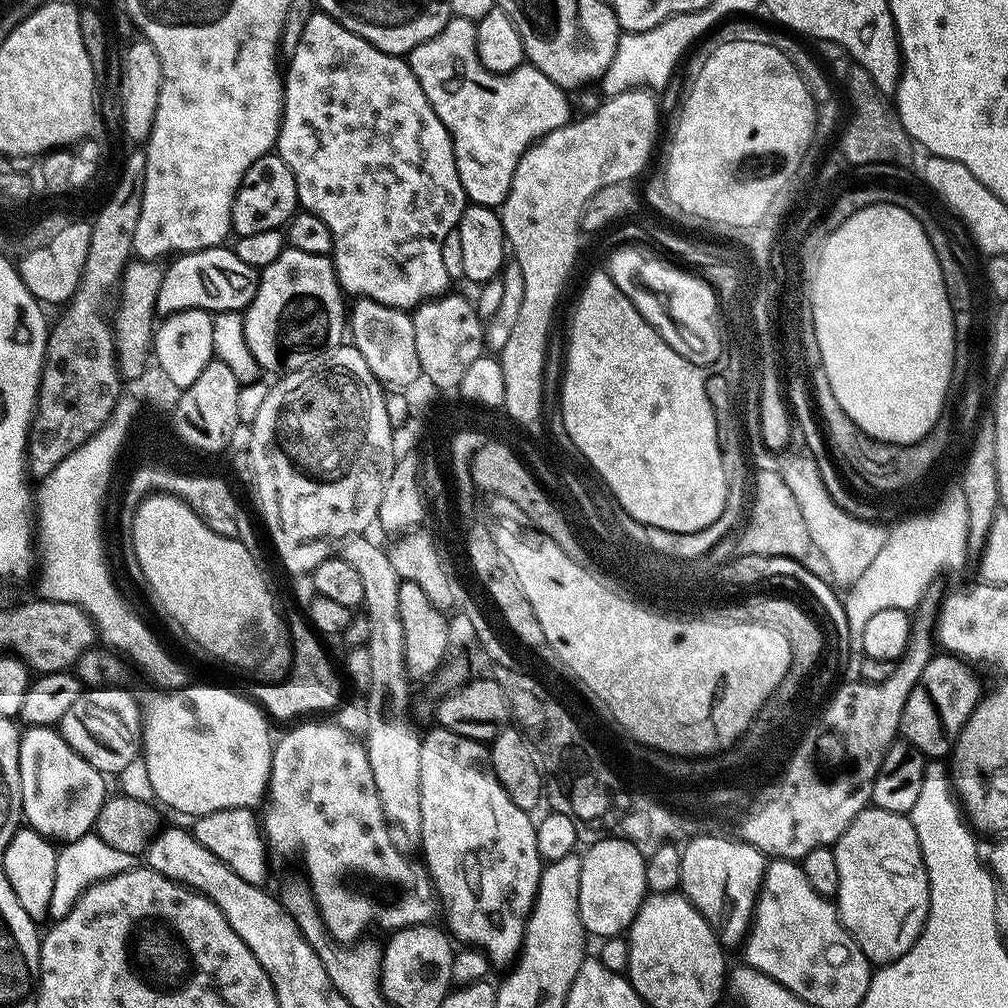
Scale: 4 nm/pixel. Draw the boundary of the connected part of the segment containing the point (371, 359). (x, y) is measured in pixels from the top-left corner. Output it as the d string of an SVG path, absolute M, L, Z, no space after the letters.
M356 298L351 301L350 311L347 313L346 328L350 333L351 343L358 354L366 358L366 366L370 366L381 385L392 390L408 390L416 379L421 379L418 350L414 347L414 322L405 309Z

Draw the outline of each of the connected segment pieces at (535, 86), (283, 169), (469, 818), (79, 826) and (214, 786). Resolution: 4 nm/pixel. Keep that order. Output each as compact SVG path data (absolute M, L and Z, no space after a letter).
M461 16L448 19L446 26L442 26L434 38L414 46L414 50L407 53L406 59L412 67L414 78L418 78L418 86L422 86L430 106L434 106L434 114L442 118L442 126L446 126L450 134L458 178L464 187L465 197L473 204L487 208L503 204L522 154L526 154L526 150L537 140L573 119L574 113L568 105L569 93L550 82L542 70L521 66L503 74L487 72L478 58L476 25Z
M269 154L258 158L242 178L234 194L232 207L232 232L236 236L258 234L258 230L283 229L288 221L296 215L300 199L298 186L290 166L278 154Z
M432 726L429 732L425 731L423 733L420 745L422 746L422 778L420 779L422 826L420 827L418 847L424 851L422 863L428 870L428 876L432 880L432 885L436 888L438 904L442 909L442 916L444 912L445 918L448 919L448 924L446 923L447 931L457 941L464 940L460 942L474 948L479 948L493 969L507 969L509 966L515 964L516 957L520 955L520 947L522 946L522 938L526 930L526 922L528 921L528 916L532 913L532 904L536 901L536 891L538 890L540 869L542 867L542 859L538 852L538 845L535 838L536 824L533 818L531 820L528 817L531 815L525 809L519 808L510 798L510 794L506 794L506 790L498 782L498 778L492 769L492 754L487 743L475 740L474 738L466 738L462 734L454 734L454 730L446 730L439 726Z
M25 727L20 733L20 789L22 790L23 819L27 827L38 834L48 837L53 842L67 842L89 835L95 829L96 818L110 789L104 785L105 773L100 772L82 754L75 752L62 738L55 727L33 728Z
M189 682L182 688L170 688L160 690L155 693L148 701L142 704L142 758L146 762L146 774L150 774L150 786L152 787L153 797L161 805L165 804L168 808L173 808L176 812L185 812L189 818L205 816L218 810L227 808L251 808L265 803L268 795L268 779L270 778L270 766L272 765L272 746L274 743L274 732L268 729L270 720L262 711L259 704L253 702L247 695L239 696L236 692L231 692L228 688L219 688L216 684L195 684Z

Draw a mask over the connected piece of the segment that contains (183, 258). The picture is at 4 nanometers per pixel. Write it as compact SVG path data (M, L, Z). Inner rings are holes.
M221 246L218 248L203 248L197 252L186 252L177 255L172 262L172 265L167 265L164 268L162 286L158 286L156 310L161 317L173 316L176 312L190 310L191 308L200 308L203 312L213 314L218 312L243 312L254 298L258 279L257 269L246 266L246 262L242 262L242 258L238 258L238 254L231 247Z

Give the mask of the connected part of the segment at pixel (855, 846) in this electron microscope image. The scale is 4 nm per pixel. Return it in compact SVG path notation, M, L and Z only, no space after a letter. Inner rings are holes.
M869 806L850 822L834 845L838 858L838 890L834 897L836 910L844 929L858 942L862 954L873 965L883 966L897 960L914 946L918 934L924 929L928 917L928 871L918 846L918 834L914 834L911 819L903 812L891 812Z

